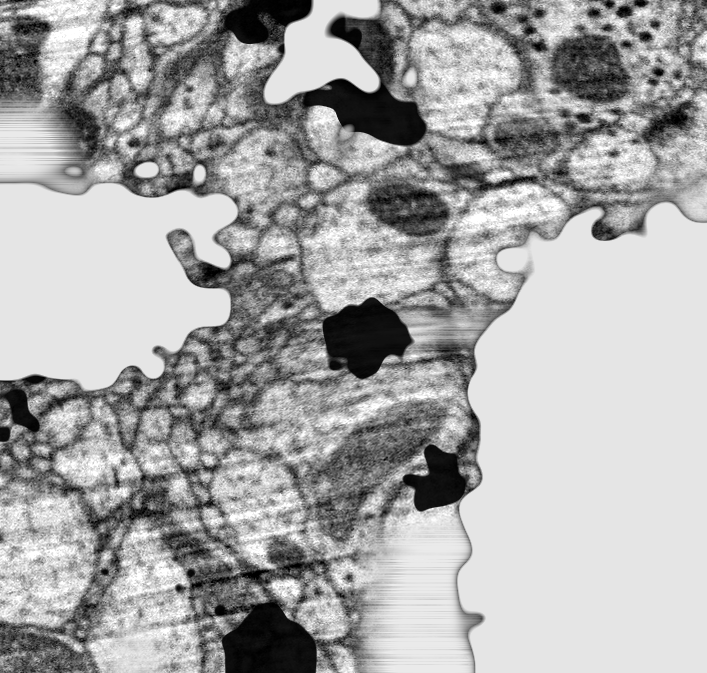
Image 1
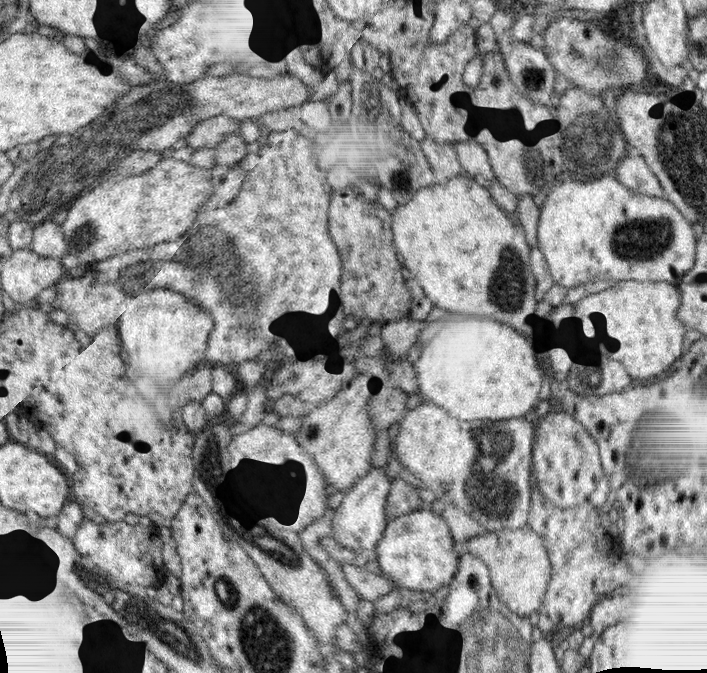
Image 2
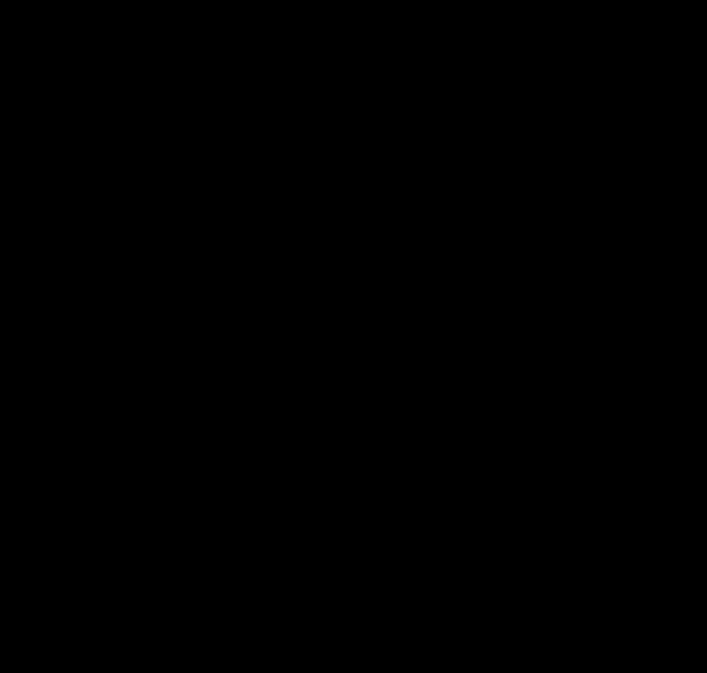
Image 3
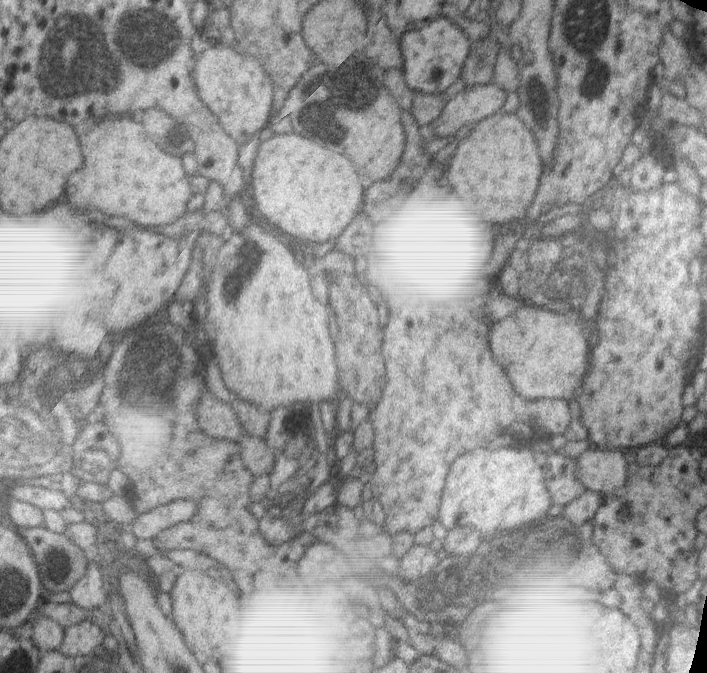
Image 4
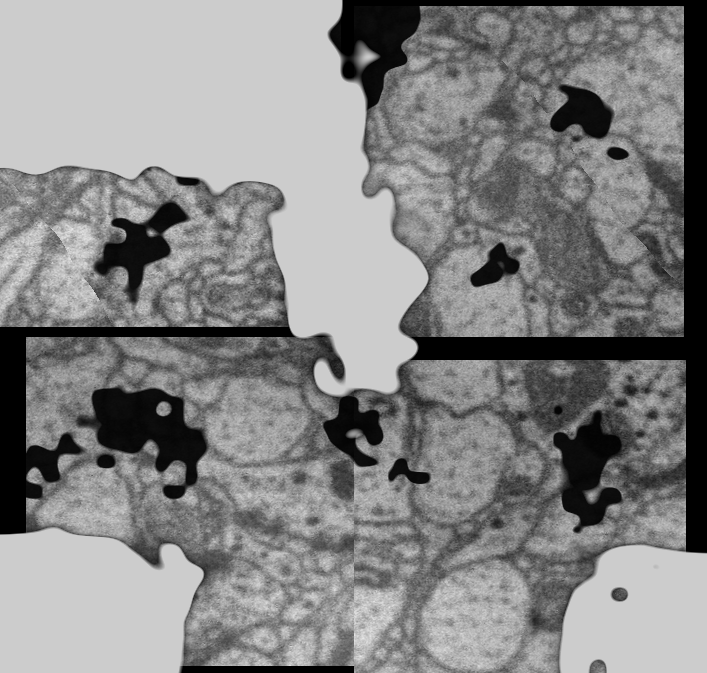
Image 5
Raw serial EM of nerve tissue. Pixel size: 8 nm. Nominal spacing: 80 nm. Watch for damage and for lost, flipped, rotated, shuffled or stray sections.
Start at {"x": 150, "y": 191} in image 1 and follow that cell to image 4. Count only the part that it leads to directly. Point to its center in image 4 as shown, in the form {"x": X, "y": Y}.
{"x": 145, "y": 526}

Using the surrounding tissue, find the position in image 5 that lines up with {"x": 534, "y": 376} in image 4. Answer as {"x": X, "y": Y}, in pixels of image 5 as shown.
{"x": 67, "y": 516}

